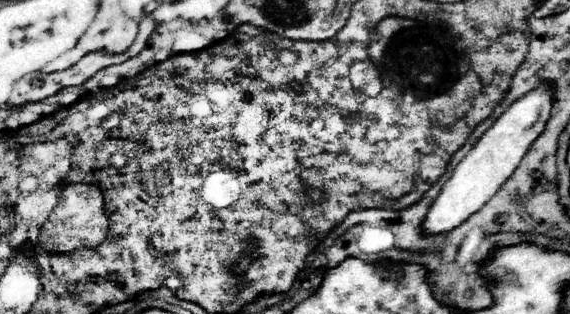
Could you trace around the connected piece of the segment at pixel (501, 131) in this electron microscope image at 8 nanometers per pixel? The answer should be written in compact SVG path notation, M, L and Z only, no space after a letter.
M539 87L539 91L531 91L531 95L523 95L517 99L495 123L493 127L475 143L475 147L467 153L467 157L455 167L451 179L443 185L441 193L431 203L421 231L423 235L439 235L457 229L465 223L473 213L477 213L495 193L497 189L513 175L515 167L521 163L527 147L539 137L551 113L551 91L547 87Z

